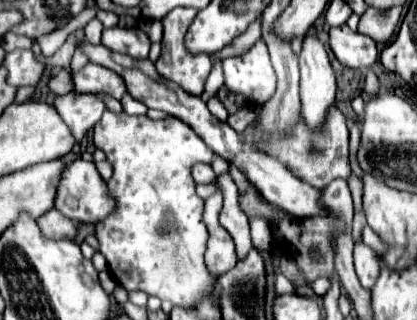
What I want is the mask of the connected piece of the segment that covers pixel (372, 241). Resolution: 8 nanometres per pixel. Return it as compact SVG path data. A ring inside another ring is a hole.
M366 225L362 231L362 240L374 251L377 251L377 254L383 254L387 249L387 245L381 241L381 239L369 225Z

